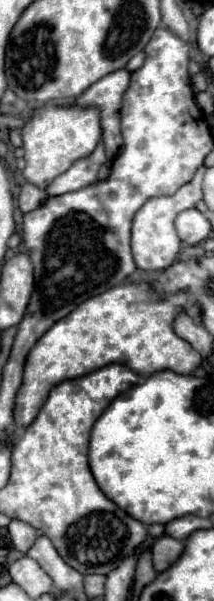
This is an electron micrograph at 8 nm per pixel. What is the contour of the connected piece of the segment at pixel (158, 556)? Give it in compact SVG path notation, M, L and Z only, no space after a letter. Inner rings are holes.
M159 537L153 547L151 547L151 555L153 555L153 567L155 571L165 571L169 569L177 559L179 555L183 553L183 543L173 539L173 537Z

